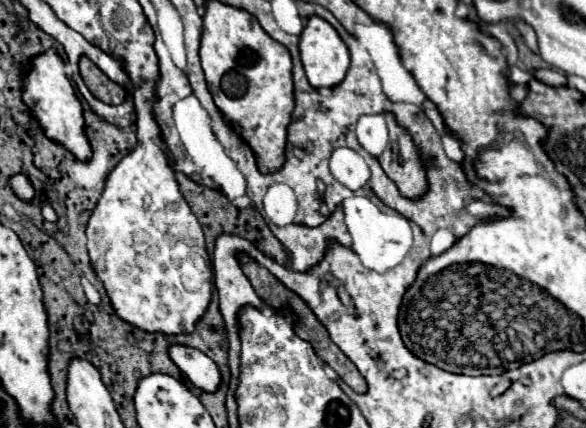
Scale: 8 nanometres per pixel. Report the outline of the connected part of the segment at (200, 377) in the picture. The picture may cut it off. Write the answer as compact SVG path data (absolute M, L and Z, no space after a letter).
M172 344L168 348L170 360L188 376L188 380L206 392L214 392L220 384L220 372L212 358L208 358L204 352L184 346L184 344Z

